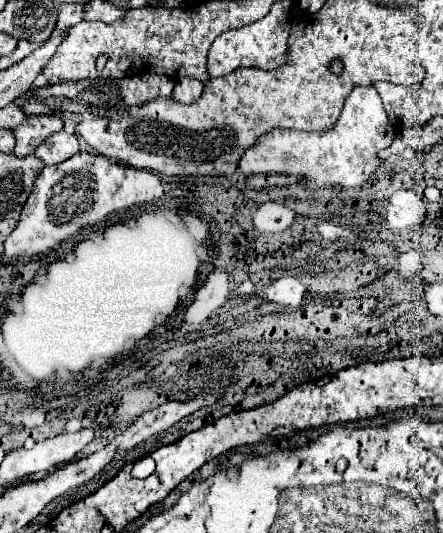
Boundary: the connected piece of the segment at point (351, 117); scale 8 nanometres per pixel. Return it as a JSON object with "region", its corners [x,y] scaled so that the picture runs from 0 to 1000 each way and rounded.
{"region":[[[806,161],[779,184],[779,199],[761,233],[734,248],[688,244],[612,244],[544,293],[540,323],[567,326],[675,326],[698,338],[698,349],[770,349],[801,353],[824,345],[856,315],[851,289],[883,274],[892,248],[874,225],[874,210],[842,161]]]}

